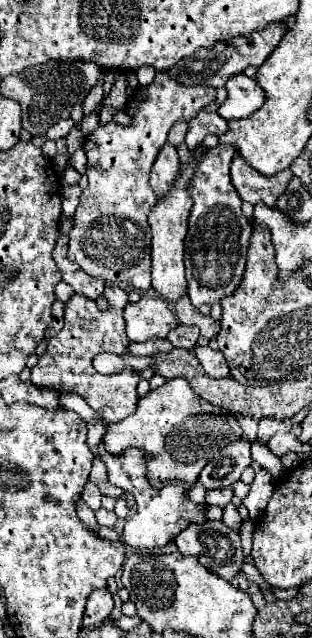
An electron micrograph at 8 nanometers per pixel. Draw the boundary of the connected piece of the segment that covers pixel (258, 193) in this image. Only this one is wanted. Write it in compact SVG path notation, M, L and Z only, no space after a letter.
M234 156L232 166L230 166L230 178L232 178L232 184L238 192L238 196L244 202L250 202L250 204L264 202L268 206L274 206L276 198L284 192L288 178L292 178L292 172L282 170L276 176L264 176L258 170L254 170L252 166L248 166L248 162L244 162L244 158Z

